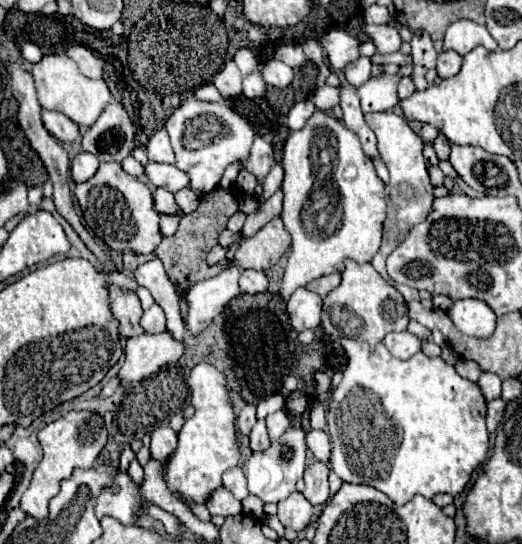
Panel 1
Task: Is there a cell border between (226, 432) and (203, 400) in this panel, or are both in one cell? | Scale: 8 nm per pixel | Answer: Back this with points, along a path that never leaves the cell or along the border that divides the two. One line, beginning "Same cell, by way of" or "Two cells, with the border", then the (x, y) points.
Same cell, by way of (215, 419)

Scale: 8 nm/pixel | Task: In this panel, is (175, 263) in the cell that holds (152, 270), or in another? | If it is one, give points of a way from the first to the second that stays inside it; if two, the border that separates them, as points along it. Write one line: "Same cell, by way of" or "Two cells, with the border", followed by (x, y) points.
Two cells, with the border (156, 258), (159, 258), (163, 262), (163, 265), (165, 266)

